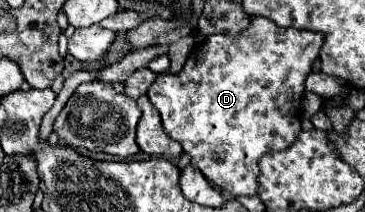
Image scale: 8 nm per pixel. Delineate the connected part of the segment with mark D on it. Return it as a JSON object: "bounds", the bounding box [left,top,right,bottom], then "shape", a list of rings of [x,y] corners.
{"bounds":[147,18,323,196],"shape":[[[251,18],[249,26],[245,28],[245,32],[239,32],[237,36],[229,36],[229,34],[213,34],[207,38],[207,42],[201,42],[193,48],[193,52],[189,54],[185,68],[179,74],[163,74],[157,76],[155,82],[151,84],[151,88],[147,90],[149,100],[153,102],[153,106],[159,110],[161,114],[161,124],[165,134],[179,142],[183,146],[183,152],[191,156],[191,164],[195,168],[201,170],[201,174],[219,190],[231,194],[231,196],[255,196],[257,194],[257,160],[261,158],[261,154],[269,152],[269,150],[285,150],[297,136],[297,132],[301,130],[301,122],[299,122],[299,104],[301,104],[301,96],[305,90],[305,78],[311,74],[311,64],[313,60],[319,56],[319,48],[323,44],[323,36],[319,32],[307,32],[307,30],[295,30],[295,28],[281,28],[277,24],[273,24],[273,20],[267,18]]]}

